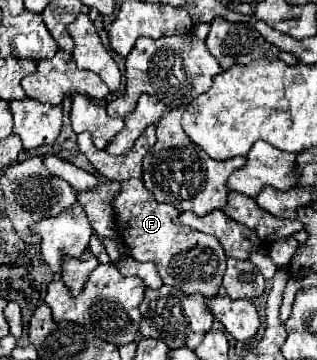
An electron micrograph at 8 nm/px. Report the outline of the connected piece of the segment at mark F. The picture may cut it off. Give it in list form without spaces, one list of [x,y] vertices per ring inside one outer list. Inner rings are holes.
[[[130,178],[124,180],[118,194],[114,196],[114,200],[110,202],[112,210],[114,210],[114,220],[116,220],[116,228],[118,228],[118,238],[126,244],[126,248],[130,250],[130,256],[138,262],[154,262],[158,268],[158,274],[162,278],[164,284],[168,286],[176,286],[178,290],[182,290],[184,294],[202,294],[206,298],[218,294],[220,284],[222,284],[222,276],[226,270],[226,254],[224,248],[220,246],[220,242],[210,236],[210,234],[202,234],[198,230],[192,230],[184,224],[176,224],[172,218],[176,218],[178,210],[170,204],[158,202],[142,184],[142,180],[138,178]]]

